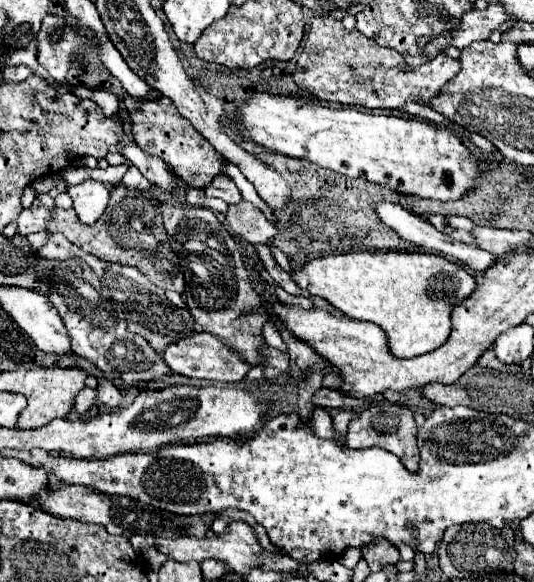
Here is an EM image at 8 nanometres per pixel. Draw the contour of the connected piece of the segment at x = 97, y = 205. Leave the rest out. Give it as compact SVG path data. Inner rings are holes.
M85 180L77 186L67 188L67 194L73 198L73 208L83 224L95 224L95 220L105 212L109 202L109 190L103 182Z

